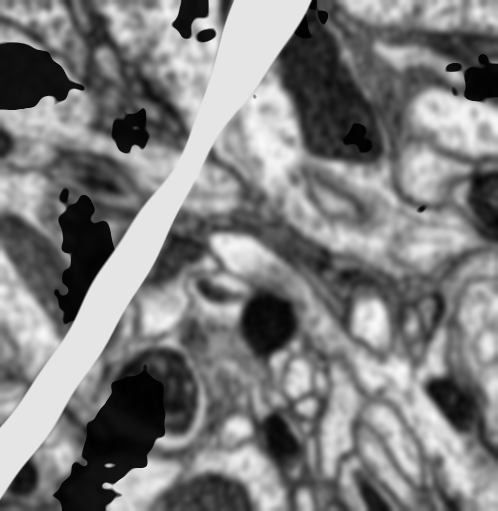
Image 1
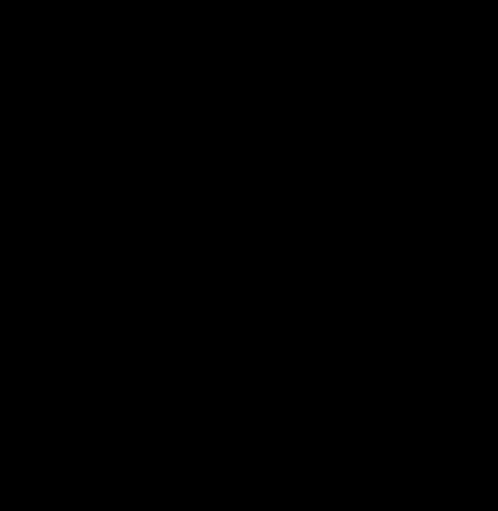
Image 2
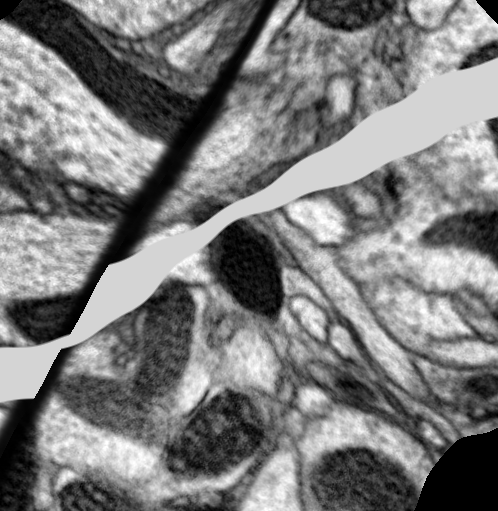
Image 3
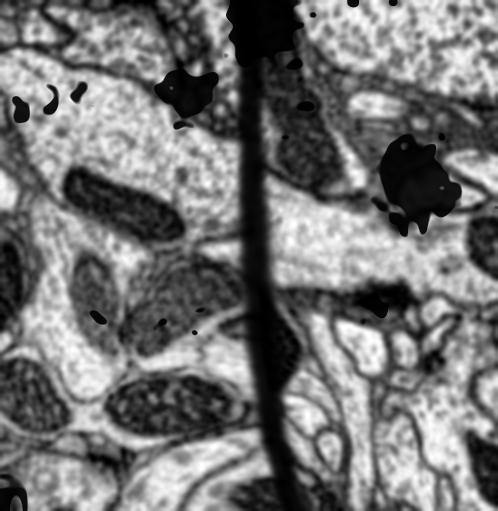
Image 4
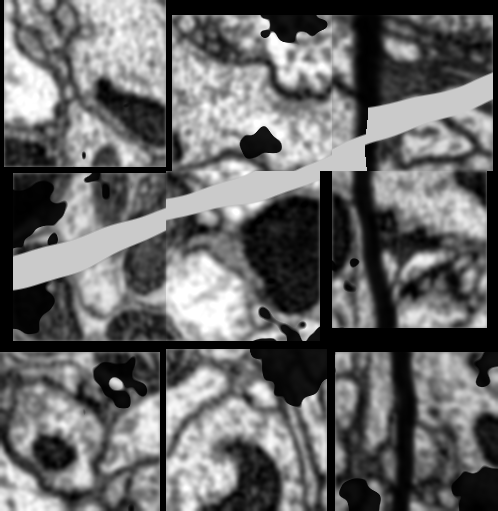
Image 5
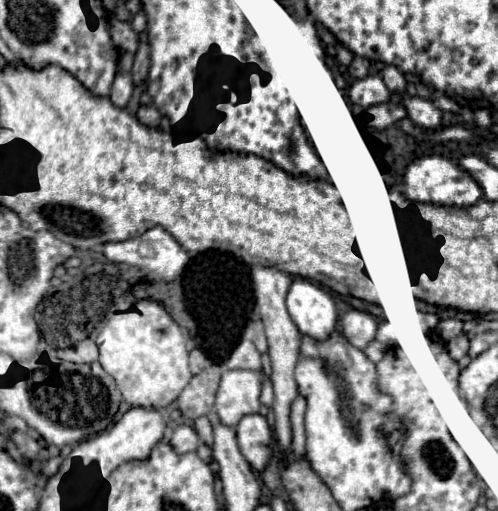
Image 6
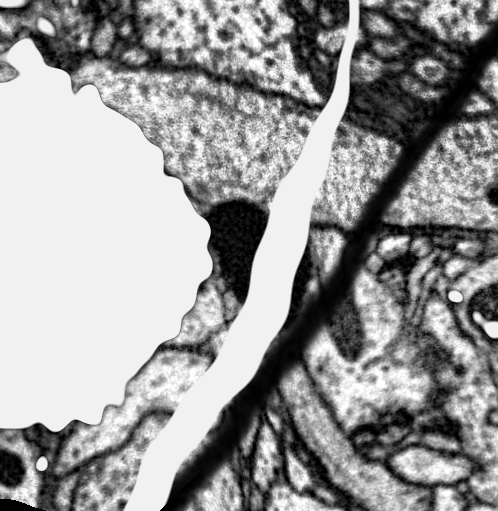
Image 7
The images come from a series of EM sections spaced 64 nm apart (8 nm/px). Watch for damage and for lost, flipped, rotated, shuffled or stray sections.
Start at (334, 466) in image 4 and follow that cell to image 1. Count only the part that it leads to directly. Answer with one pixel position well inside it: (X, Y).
(307, 408)

